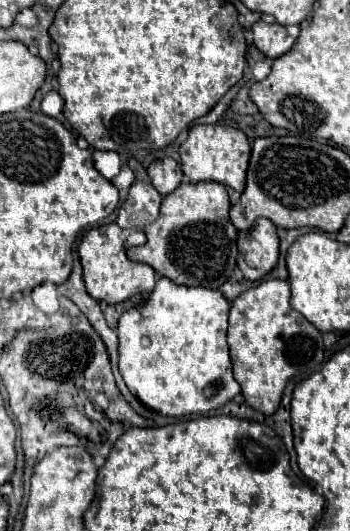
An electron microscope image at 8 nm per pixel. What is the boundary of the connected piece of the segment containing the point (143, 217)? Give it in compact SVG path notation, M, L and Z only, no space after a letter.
M134 181L126 201L118 209L116 223L122 229L142 231L158 217L160 203L162 203L162 195L152 187L152 183Z

